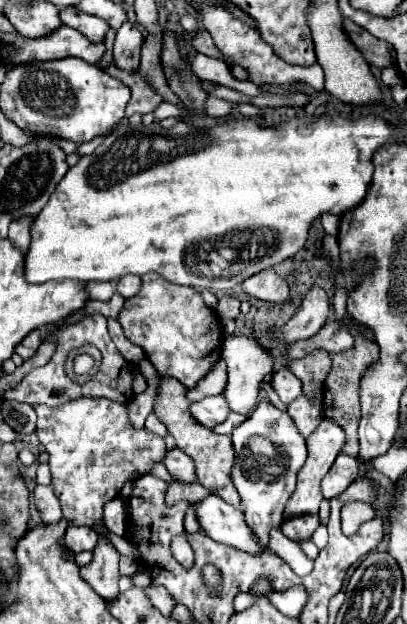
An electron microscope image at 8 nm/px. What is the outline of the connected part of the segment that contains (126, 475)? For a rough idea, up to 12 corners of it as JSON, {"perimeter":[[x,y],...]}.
{"perimeter":[[127,404],[35,406],[63,518],[103,506],[163,460]]}

